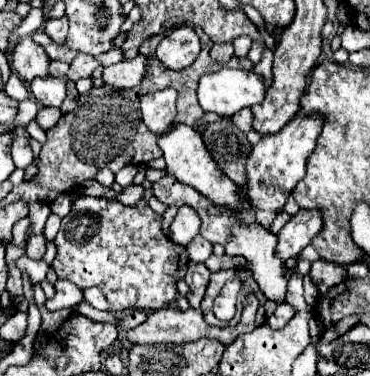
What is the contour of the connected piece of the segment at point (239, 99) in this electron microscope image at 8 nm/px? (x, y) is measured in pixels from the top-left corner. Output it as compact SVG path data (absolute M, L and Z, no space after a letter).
M220 69L212 75L202 75L198 83L198 103L206 113L216 113L224 119L244 107L252 107L264 99L264 83L254 71Z

